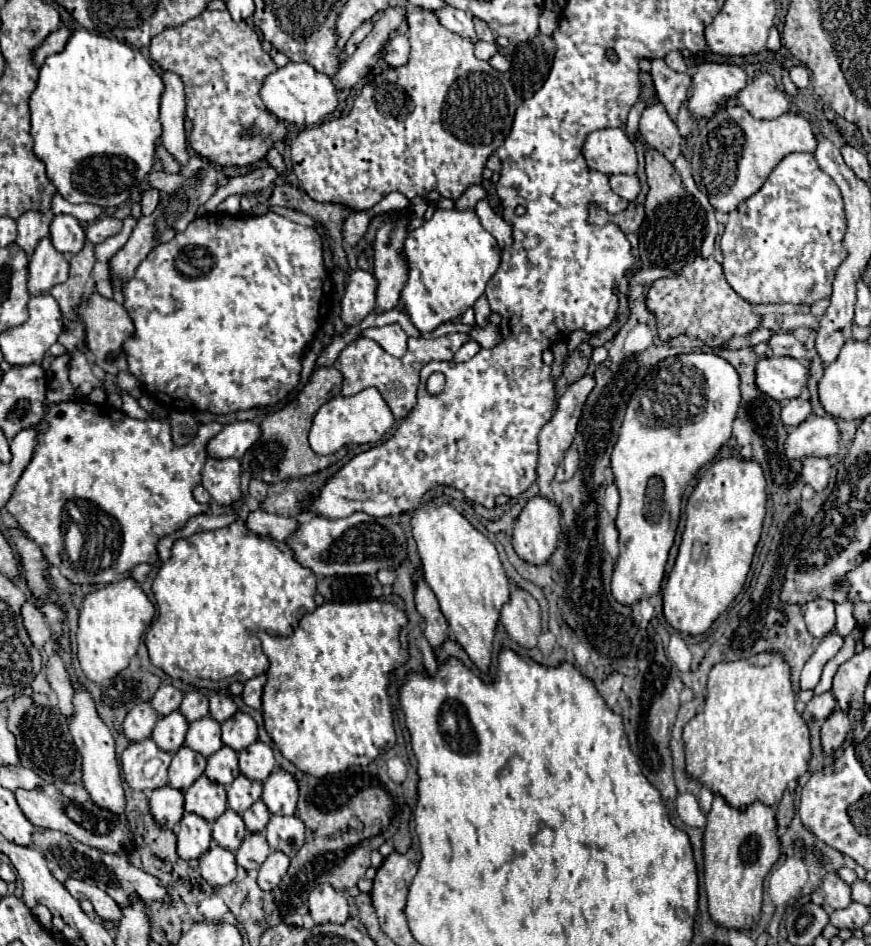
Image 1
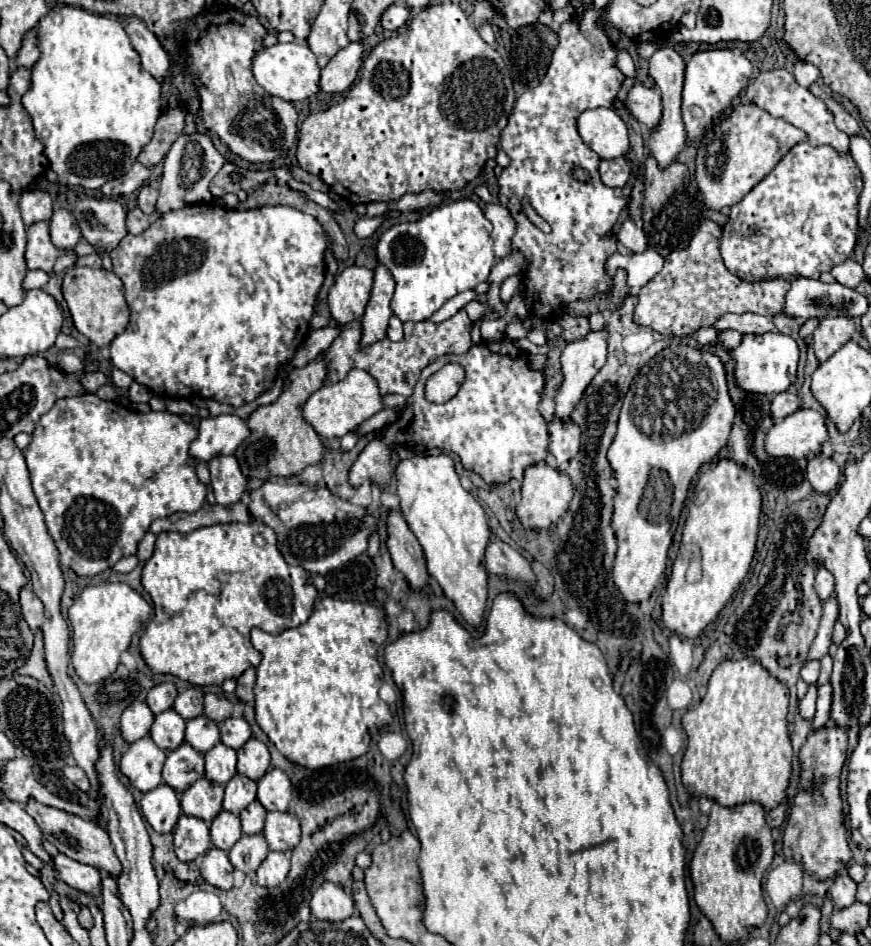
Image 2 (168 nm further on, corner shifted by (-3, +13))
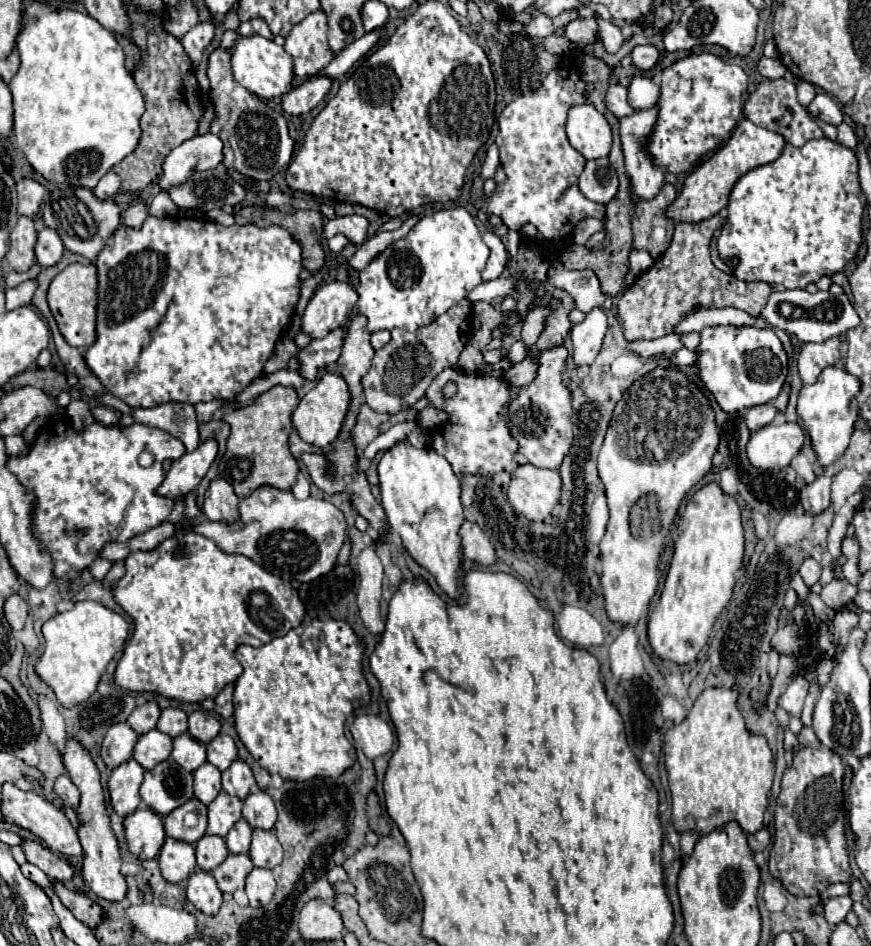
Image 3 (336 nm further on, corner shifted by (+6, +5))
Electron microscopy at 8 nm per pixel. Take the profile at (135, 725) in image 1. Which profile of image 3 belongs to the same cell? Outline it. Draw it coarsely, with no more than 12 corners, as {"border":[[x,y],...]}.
{"border":[[127,722],[113,724],[101,758],[109,768],[129,760],[137,732]]}

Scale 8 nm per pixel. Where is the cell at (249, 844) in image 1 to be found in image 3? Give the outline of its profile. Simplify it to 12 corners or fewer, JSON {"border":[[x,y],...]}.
{"border":[[229,854],[213,876],[221,892],[245,886],[253,862],[247,854]]}

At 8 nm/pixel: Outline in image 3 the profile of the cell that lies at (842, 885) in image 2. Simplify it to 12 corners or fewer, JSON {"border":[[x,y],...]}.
{"border":[[851,896],[825,902],[825,918],[831,926],[845,920],[853,908]]}

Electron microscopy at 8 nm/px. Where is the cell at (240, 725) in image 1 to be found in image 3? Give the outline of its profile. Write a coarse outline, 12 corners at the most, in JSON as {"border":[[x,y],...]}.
{"border":[[229,734],[207,744],[207,762],[227,770],[237,746]]}

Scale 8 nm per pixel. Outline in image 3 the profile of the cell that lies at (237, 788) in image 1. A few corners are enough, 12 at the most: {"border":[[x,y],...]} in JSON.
{"border":[[221,792],[209,804],[207,834],[227,836],[243,800]]}

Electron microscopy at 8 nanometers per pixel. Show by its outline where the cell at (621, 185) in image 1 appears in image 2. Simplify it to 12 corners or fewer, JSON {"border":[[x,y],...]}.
{"border":[[626,158],[600,160],[600,180],[624,188],[630,178]]}

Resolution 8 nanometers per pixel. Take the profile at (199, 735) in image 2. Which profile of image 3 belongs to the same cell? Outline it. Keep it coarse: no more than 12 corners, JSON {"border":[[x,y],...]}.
{"border":[[189,732],[173,740],[171,756],[189,772],[207,762],[205,744]]}

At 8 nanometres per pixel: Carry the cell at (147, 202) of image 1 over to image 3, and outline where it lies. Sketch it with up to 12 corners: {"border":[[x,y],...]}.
{"border":[[135,202],[123,214],[123,222],[139,228],[147,218],[147,204]]}

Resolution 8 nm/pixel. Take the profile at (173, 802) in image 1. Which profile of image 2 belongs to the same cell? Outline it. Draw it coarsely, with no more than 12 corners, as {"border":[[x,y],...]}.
{"border":[[166,784],[146,792],[142,814],[158,834],[180,816],[178,794]]}

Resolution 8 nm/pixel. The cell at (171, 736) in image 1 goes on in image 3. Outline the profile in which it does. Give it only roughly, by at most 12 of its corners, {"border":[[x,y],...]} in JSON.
{"border":[[161,730],[139,736],[133,758],[151,770],[171,754]]}

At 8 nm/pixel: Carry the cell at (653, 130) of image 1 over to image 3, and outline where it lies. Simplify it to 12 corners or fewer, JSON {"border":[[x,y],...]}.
{"border":[[609,86],[605,104],[617,116],[633,116],[637,110],[627,100],[627,88]]}

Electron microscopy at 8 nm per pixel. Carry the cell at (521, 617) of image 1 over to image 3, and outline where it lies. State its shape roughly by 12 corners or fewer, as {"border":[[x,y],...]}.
{"border":[[465,520],[465,558],[485,568],[499,560],[489,536]]}

